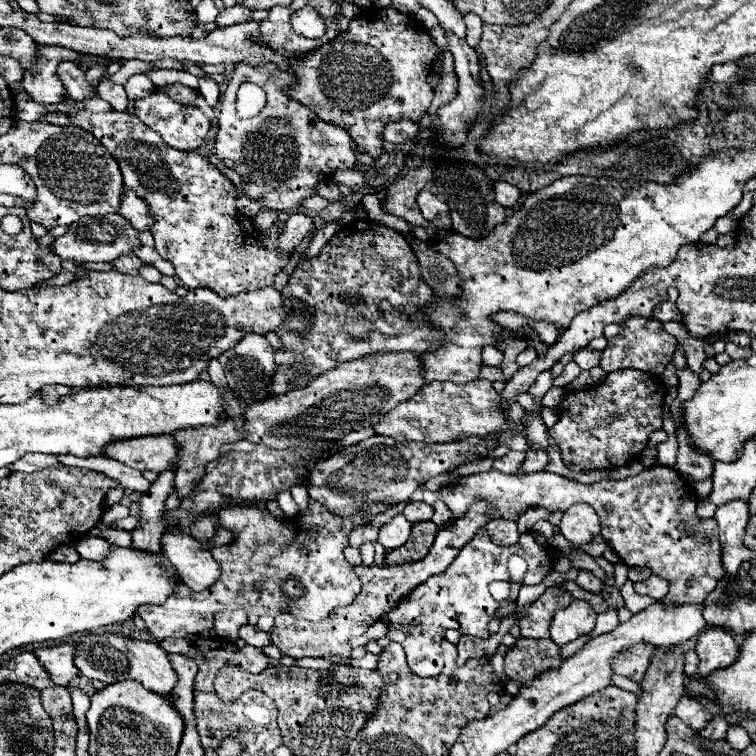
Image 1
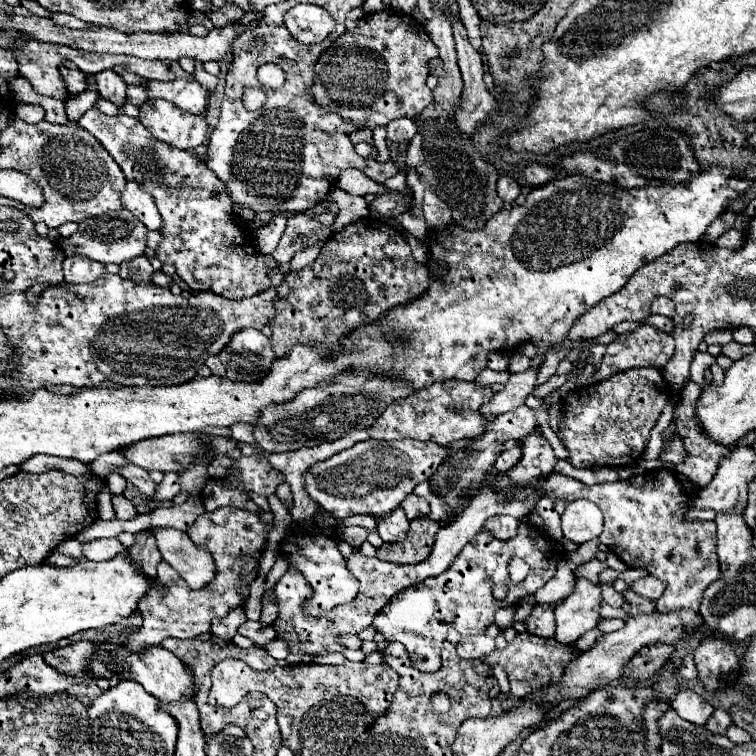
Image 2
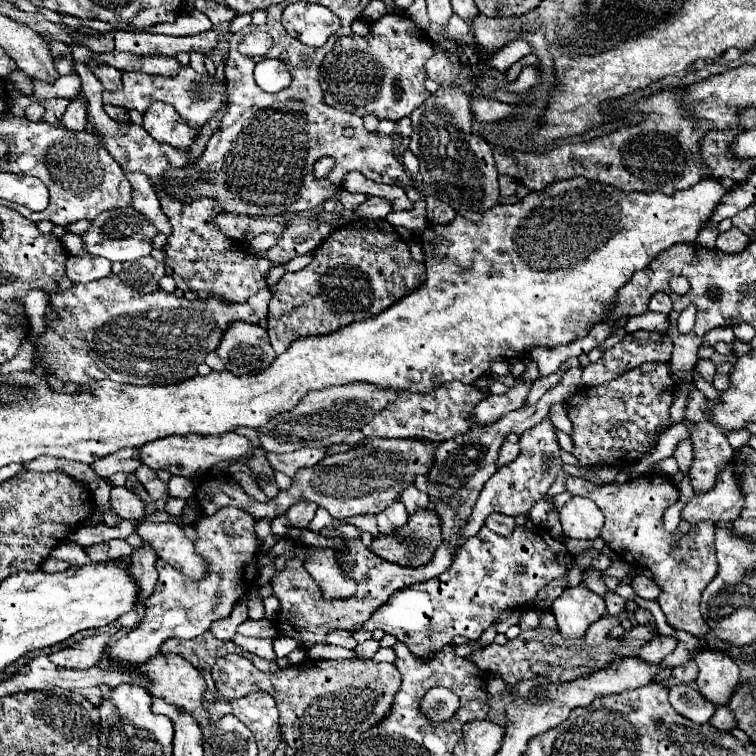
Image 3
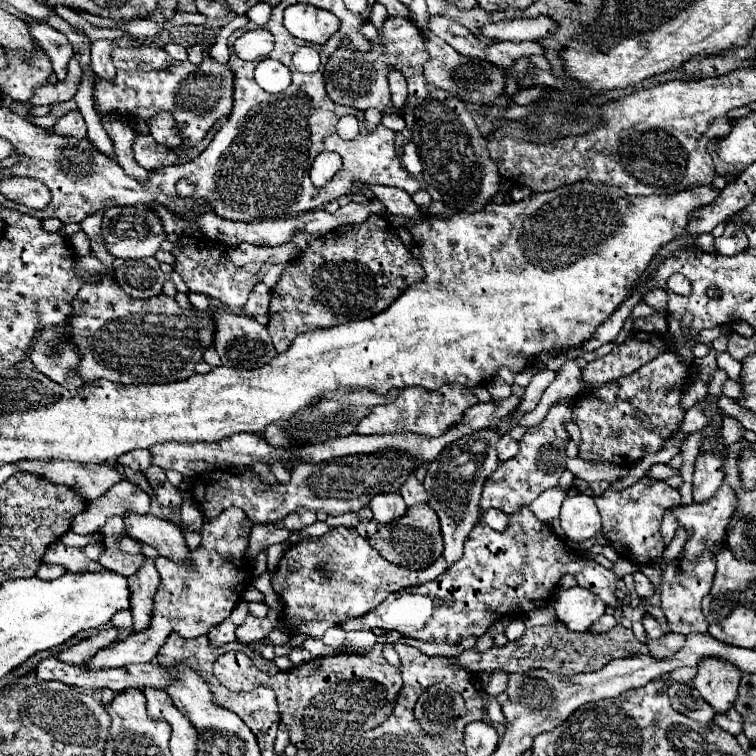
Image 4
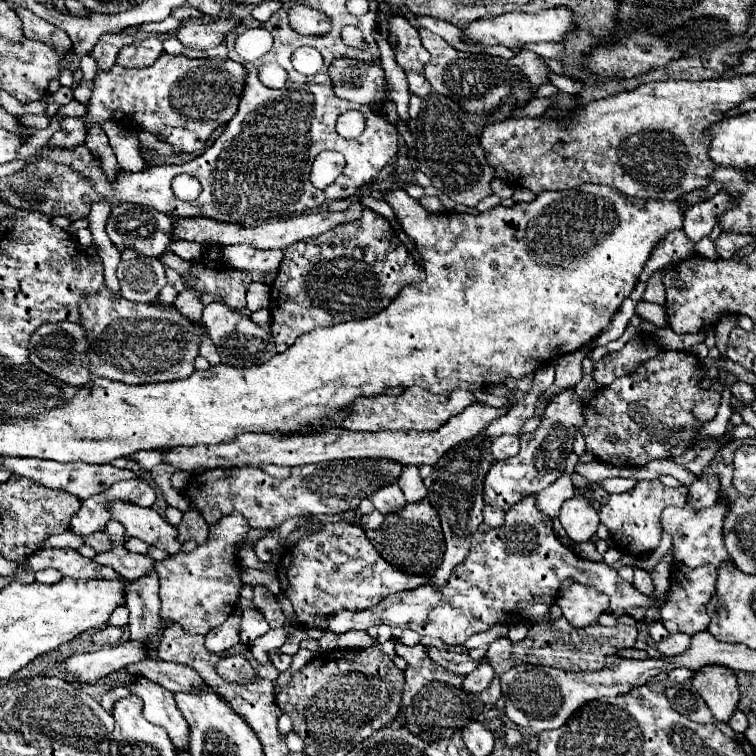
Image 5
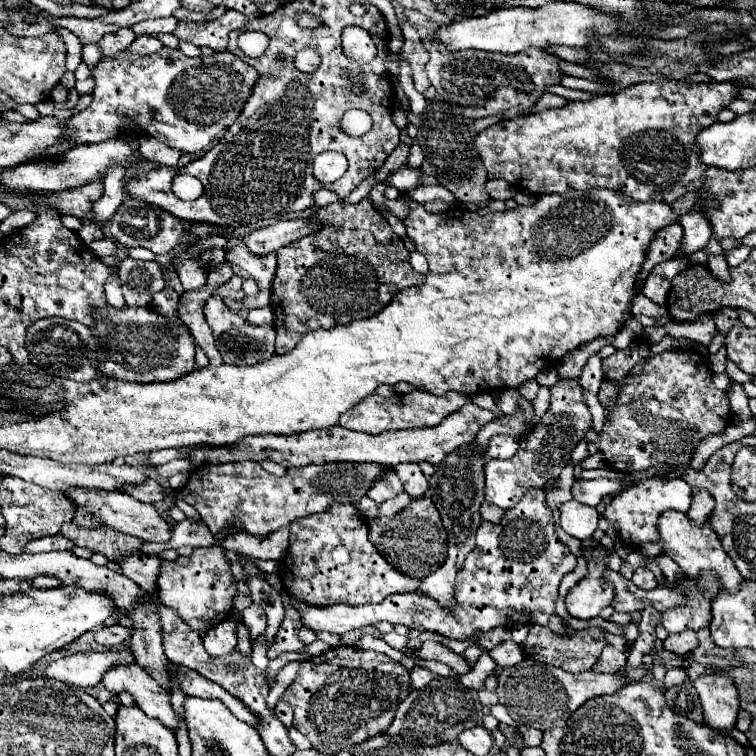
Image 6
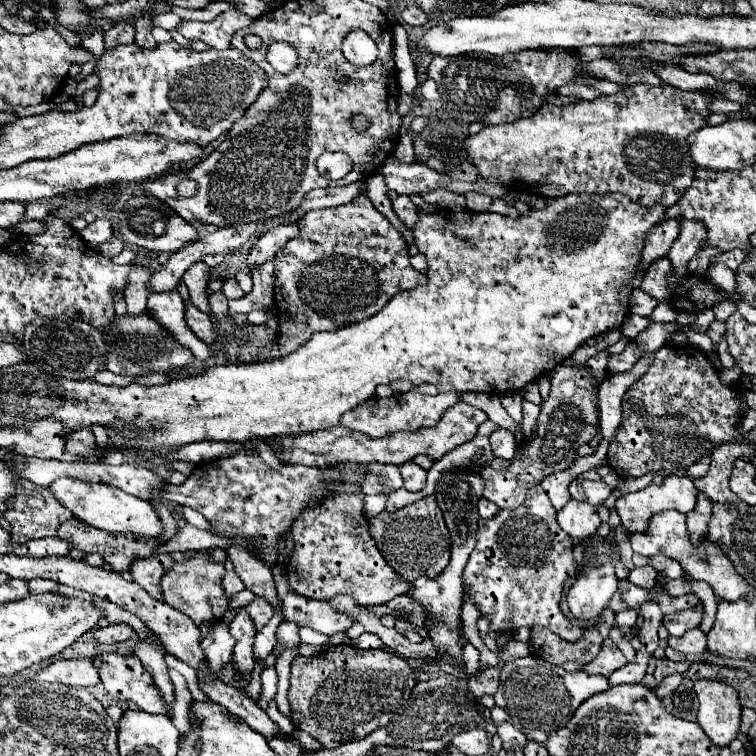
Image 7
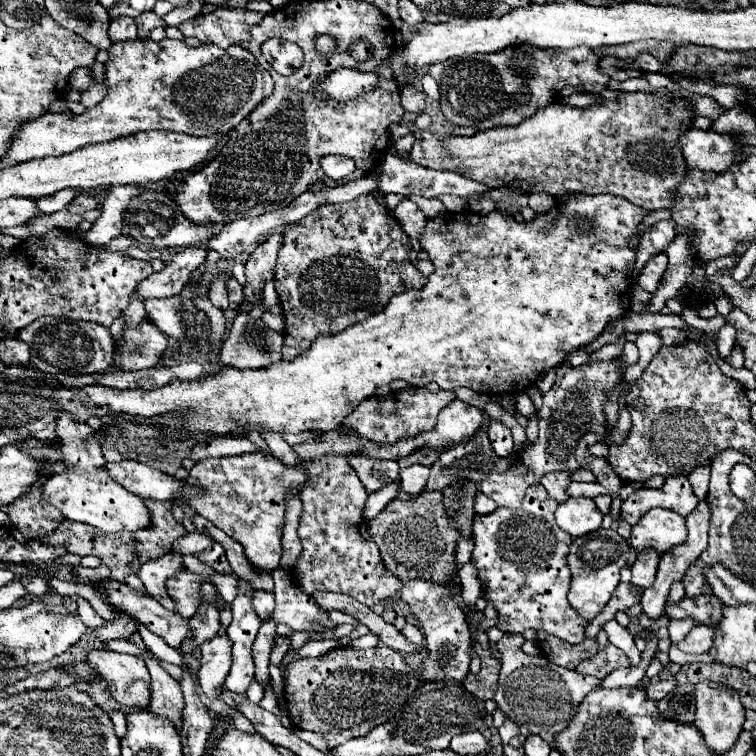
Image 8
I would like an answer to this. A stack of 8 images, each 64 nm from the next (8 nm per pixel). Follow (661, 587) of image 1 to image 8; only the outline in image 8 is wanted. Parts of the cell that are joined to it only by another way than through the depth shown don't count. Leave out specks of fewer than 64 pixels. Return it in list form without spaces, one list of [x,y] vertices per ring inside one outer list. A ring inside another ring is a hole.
[[[646,550],[646,552],[638,552],[638,558],[634,562],[632,570],[632,584],[640,586],[640,588],[648,588],[654,584],[656,578],[656,570],[658,570],[658,560],[660,554],[654,550]]]

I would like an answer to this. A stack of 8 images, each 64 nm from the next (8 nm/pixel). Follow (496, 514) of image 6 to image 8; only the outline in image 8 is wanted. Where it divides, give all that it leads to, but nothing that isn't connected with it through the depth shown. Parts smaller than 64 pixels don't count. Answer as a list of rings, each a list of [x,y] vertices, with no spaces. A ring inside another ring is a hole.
[[[478,492],[478,496],[476,496],[476,504],[474,504],[474,510],[476,510],[476,514],[490,514],[490,512],[494,512],[498,506],[488,498],[488,496],[484,496],[482,492]]]

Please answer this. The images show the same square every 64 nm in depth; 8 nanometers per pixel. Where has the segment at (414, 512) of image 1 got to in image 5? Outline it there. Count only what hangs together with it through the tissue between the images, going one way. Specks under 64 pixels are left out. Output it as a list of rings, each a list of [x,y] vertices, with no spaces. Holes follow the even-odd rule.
[[[406,466],[402,470],[402,476],[398,480],[404,496],[406,496],[406,502],[420,502],[426,498],[426,486],[422,482],[422,478],[418,476],[418,468],[412,468],[412,466]]]

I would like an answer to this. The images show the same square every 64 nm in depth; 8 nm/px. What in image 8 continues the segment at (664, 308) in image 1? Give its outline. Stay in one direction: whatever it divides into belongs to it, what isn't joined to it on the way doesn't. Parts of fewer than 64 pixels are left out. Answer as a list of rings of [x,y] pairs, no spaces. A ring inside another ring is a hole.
[[[656,254],[652,256],[652,260],[648,260],[648,266],[644,266],[638,284],[646,290],[646,292],[656,292],[658,284],[662,280],[662,274],[666,272],[666,264],[668,264],[668,256],[666,254]]]

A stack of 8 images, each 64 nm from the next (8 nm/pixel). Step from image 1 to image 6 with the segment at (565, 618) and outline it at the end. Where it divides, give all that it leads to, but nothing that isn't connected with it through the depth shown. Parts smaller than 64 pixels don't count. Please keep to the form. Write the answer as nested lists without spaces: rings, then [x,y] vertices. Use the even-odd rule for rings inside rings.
[[[596,546],[584,554],[588,562],[588,574],[570,588],[564,600],[568,614],[576,620],[592,620],[600,616],[600,610],[606,608],[614,598],[612,588],[602,580],[602,574],[606,570],[606,554],[608,552],[602,550],[602,546]]]

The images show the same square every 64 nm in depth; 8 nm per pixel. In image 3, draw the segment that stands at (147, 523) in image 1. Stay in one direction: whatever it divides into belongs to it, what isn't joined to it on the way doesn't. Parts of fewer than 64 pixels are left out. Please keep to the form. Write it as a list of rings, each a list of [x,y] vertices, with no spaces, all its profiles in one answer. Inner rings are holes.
[[[170,476],[170,480],[168,480],[168,494],[172,496],[172,498],[180,498],[180,496],[194,496],[194,484],[192,484],[192,480],[190,478],[184,478],[184,476]],[[144,542],[140,548],[134,548],[134,552],[130,556],[130,572],[132,572],[132,578],[140,586],[140,596],[138,596],[138,604],[136,604],[136,612],[140,616],[144,616],[142,600],[146,600],[152,594],[154,584],[158,580],[156,560],[158,560],[156,550],[148,542]]]

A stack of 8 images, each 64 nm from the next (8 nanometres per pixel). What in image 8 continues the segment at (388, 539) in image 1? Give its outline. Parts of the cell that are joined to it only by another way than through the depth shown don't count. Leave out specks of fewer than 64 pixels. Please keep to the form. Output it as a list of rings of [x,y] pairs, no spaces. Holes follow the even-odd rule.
[[[348,456],[348,464],[356,470],[366,492],[372,494],[390,482],[400,482],[400,468],[392,460],[374,460],[366,456]]]

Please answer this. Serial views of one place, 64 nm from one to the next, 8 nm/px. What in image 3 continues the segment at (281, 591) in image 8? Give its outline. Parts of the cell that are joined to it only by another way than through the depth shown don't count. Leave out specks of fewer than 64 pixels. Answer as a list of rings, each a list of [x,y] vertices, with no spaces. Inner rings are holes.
[[[516,516],[516,528],[510,536],[498,536],[492,530],[488,530],[486,526],[482,526],[480,532],[476,536],[468,538],[464,542],[464,548],[460,548],[456,552],[452,566],[444,574],[440,574],[428,582],[412,584],[404,590],[394,592],[390,596],[390,600],[372,614],[372,618],[362,626],[362,630],[372,632],[372,630],[380,628],[386,634],[392,634],[400,642],[404,642],[418,660],[432,660],[432,656],[444,644],[452,644],[454,636],[466,636],[470,640],[478,640],[480,634],[498,620],[500,612],[528,606],[536,598],[540,588],[544,588],[550,580],[562,576],[572,566],[570,558],[572,556],[566,550],[566,546],[562,542],[554,540],[546,528],[542,532],[542,528],[536,526],[528,516]],[[518,566],[524,566],[526,572],[516,574]],[[592,568],[584,570],[582,582],[584,582],[584,584],[588,584],[588,588],[592,588],[592,592],[596,592],[596,594],[600,594],[600,596],[604,596],[604,594],[606,594],[606,584],[604,584],[602,574],[600,574],[598,570],[592,570]]]

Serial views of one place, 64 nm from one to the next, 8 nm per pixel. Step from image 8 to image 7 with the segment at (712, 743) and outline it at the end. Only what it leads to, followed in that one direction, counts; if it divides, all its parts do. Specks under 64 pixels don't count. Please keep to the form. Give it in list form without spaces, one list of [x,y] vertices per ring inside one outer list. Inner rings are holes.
[[[696,680],[694,690],[700,700],[698,724],[718,746],[728,746],[740,728],[742,706],[730,684],[720,680]]]

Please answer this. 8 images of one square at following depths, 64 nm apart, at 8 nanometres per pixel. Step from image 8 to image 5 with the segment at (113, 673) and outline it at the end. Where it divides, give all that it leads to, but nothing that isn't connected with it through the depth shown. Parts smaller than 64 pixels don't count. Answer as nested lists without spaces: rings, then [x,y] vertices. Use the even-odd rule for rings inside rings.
[[[132,678],[132,682],[126,684],[126,688],[144,700],[146,720],[168,730],[168,736],[176,752],[182,752],[190,746],[190,728],[180,710],[176,708],[172,692],[146,678]]]

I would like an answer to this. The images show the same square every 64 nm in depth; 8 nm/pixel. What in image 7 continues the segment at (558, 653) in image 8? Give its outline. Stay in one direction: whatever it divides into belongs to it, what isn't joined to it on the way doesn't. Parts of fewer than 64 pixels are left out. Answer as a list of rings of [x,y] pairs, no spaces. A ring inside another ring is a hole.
[[[534,628],[528,644],[534,656],[550,664],[562,666],[568,672],[576,672],[598,656],[602,646],[602,636],[598,628],[586,628],[580,640],[566,642],[554,632],[548,632],[548,628]]]

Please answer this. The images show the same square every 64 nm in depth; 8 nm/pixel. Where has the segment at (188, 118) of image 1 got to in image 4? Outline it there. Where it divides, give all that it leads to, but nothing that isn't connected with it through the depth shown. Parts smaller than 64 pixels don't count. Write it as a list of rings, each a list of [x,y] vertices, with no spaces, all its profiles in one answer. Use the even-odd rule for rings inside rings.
[[[156,112],[156,116],[148,122],[150,126],[150,136],[168,146],[168,148],[182,148],[182,140],[180,140],[180,132],[176,132],[176,122],[172,120],[172,112]]]

